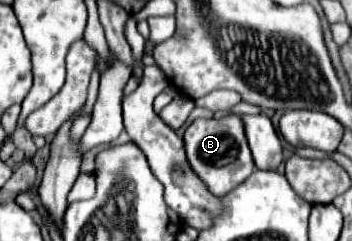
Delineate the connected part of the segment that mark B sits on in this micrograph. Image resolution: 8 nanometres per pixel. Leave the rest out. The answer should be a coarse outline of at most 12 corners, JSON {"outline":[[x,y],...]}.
{"outline":[[237,115],[195,119],[183,141],[217,197],[253,173]]}

